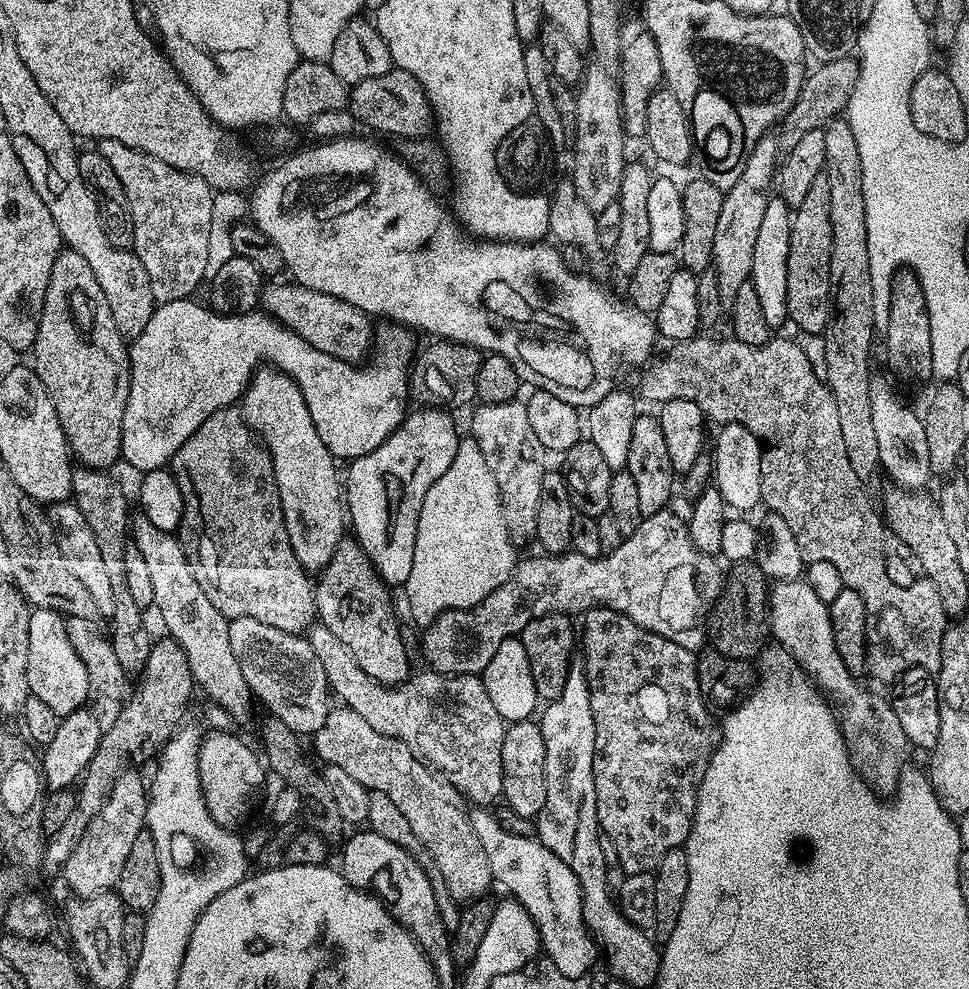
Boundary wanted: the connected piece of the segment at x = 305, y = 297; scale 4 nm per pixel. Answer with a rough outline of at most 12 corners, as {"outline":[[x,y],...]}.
{"outline":[[295,282],[269,283],[259,307],[335,360],[374,344],[367,312]]}

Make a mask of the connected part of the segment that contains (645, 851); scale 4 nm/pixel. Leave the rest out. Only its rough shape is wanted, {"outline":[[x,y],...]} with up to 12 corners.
{"outline":[[583,613],[599,831],[688,843],[720,744],[696,656]]}

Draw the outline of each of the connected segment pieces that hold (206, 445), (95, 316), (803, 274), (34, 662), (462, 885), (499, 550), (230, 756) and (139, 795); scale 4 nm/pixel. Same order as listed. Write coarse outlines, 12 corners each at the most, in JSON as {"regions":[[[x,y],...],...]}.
{"regions":[[[220,408],[170,461],[178,539],[229,620],[297,634],[316,593],[268,449]],[[86,258],[50,270],[30,349],[71,455],[121,459],[129,345]],[[814,178],[792,213],[788,320],[832,319],[830,182]],[[29,613],[29,693],[62,718],[92,690],[63,615]],[[354,710],[314,733],[337,764],[387,794],[457,902],[494,881],[465,797]],[[461,439],[426,490],[413,622],[473,608],[516,569],[498,482]],[[212,730],[198,774],[218,826],[252,812],[266,768],[244,740]],[[121,771],[64,864],[77,897],[115,889],[145,831],[146,780]]]}

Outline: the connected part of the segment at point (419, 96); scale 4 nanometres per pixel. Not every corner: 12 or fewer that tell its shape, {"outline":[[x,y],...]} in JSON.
{"outline":[[395,66],[351,85],[361,125],[400,140],[434,128],[414,74]]}

